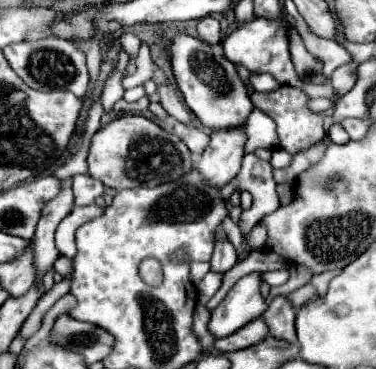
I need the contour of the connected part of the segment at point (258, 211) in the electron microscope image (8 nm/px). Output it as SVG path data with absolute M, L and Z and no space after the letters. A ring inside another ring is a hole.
M254 153L244 155L242 159L242 169L236 177L236 181L232 181L230 185L226 185L222 189L222 199L230 205L230 195L234 189L240 191L250 191L254 197L254 203L250 209L242 211L242 221L240 221L240 231L243 235L244 252L238 255L237 263L243 261L251 252L251 248L247 242L248 235L252 231L252 227L268 213L274 213L280 207L278 195L276 195L276 183L272 179L272 165L268 161L258 159Z

